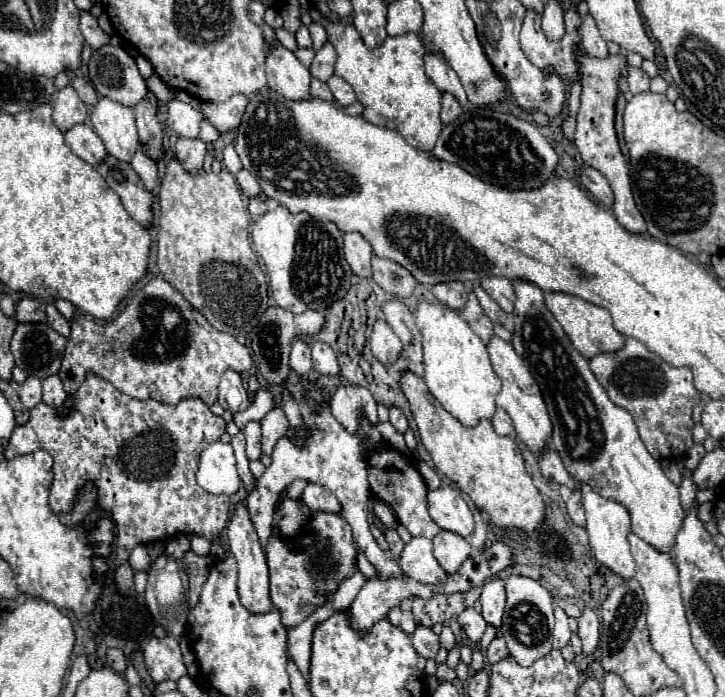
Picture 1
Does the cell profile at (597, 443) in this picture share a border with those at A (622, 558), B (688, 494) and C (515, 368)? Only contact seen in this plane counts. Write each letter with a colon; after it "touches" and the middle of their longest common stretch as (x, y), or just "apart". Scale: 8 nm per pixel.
A: touches (614, 501)
B: touches (680, 500)
C: touches (538, 387)

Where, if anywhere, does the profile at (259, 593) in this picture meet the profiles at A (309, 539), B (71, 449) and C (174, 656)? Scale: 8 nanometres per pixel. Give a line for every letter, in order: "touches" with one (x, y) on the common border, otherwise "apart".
A: touches (268, 575)
B: touches (227, 520)
C: apart

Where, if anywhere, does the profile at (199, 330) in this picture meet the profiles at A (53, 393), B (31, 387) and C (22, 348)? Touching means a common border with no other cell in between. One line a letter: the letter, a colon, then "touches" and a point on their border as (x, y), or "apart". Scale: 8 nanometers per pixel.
A: touches (63, 386)
B: apart
C: touches (63, 356)

